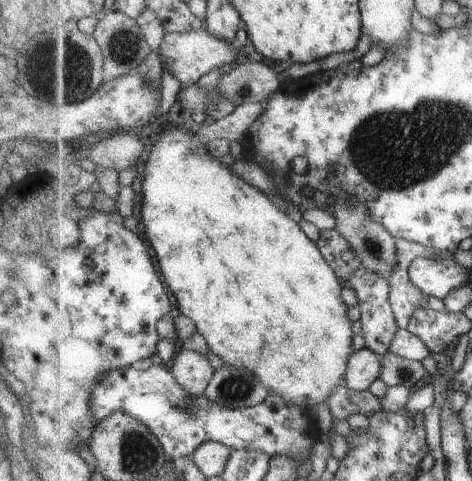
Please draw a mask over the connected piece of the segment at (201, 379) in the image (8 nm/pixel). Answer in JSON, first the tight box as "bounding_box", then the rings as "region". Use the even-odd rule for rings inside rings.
{"bounding_box":[172,349,217,396],"region":[[[183,349],[172,361],[172,372],[176,380],[186,388],[186,392],[192,392],[192,396],[202,396],[217,370],[212,368],[206,354]]]}

